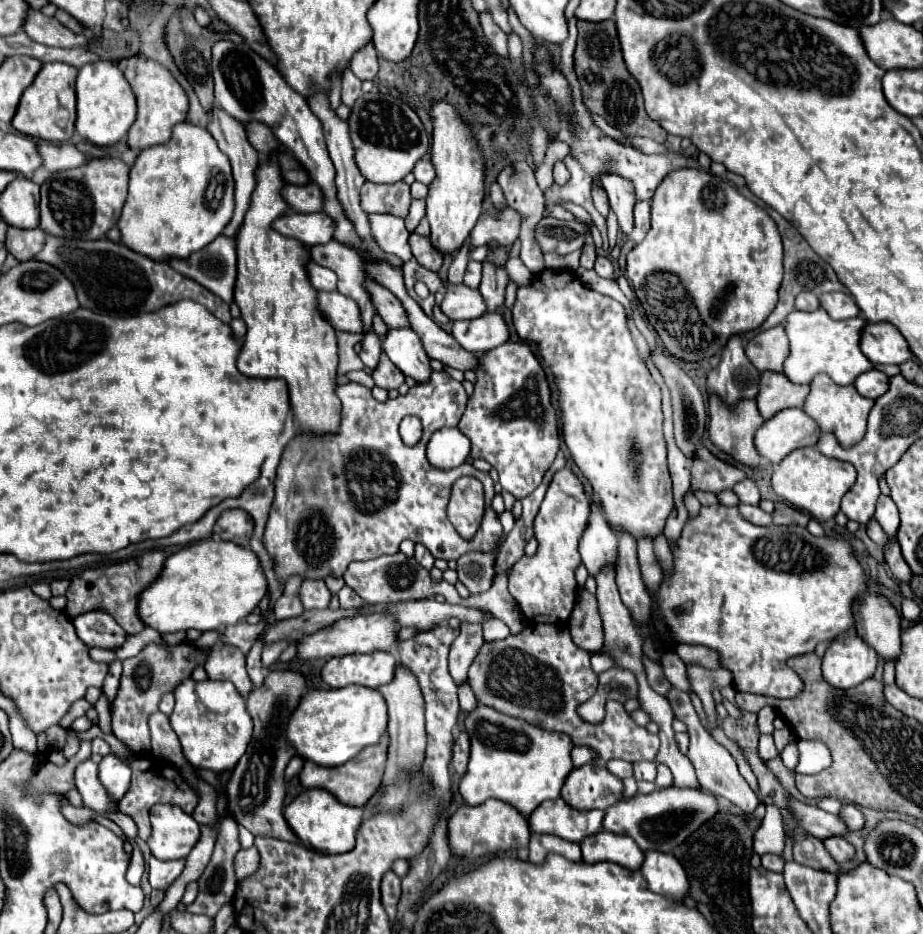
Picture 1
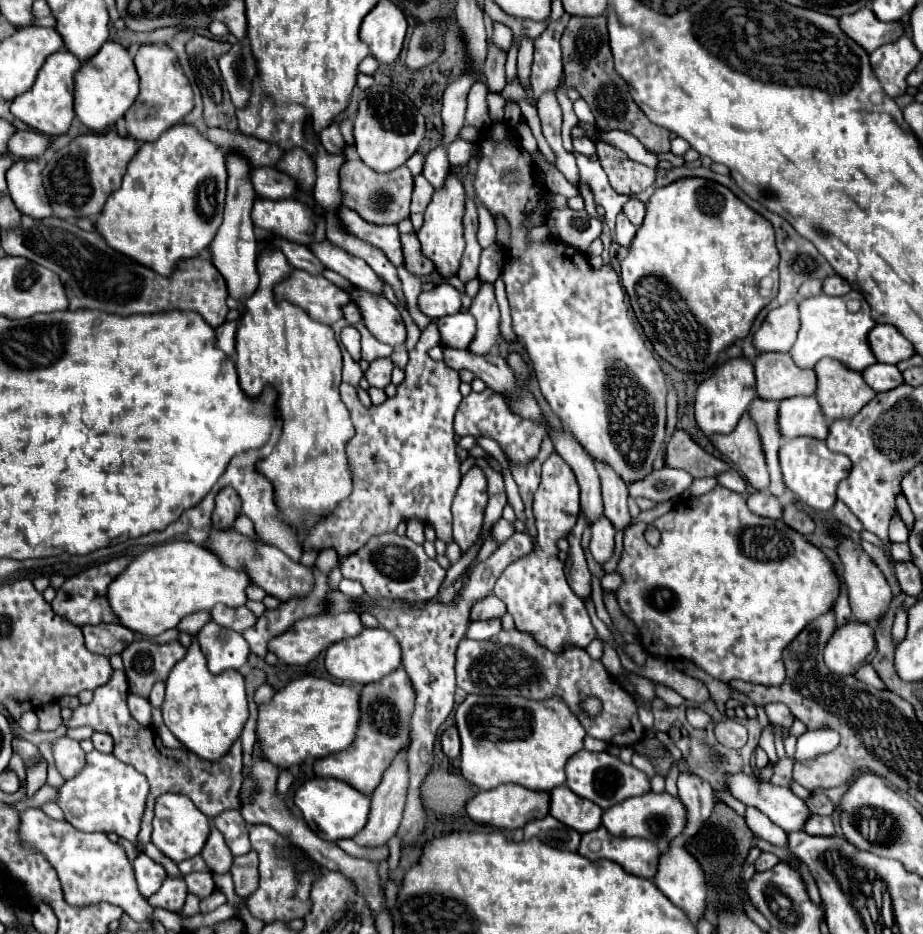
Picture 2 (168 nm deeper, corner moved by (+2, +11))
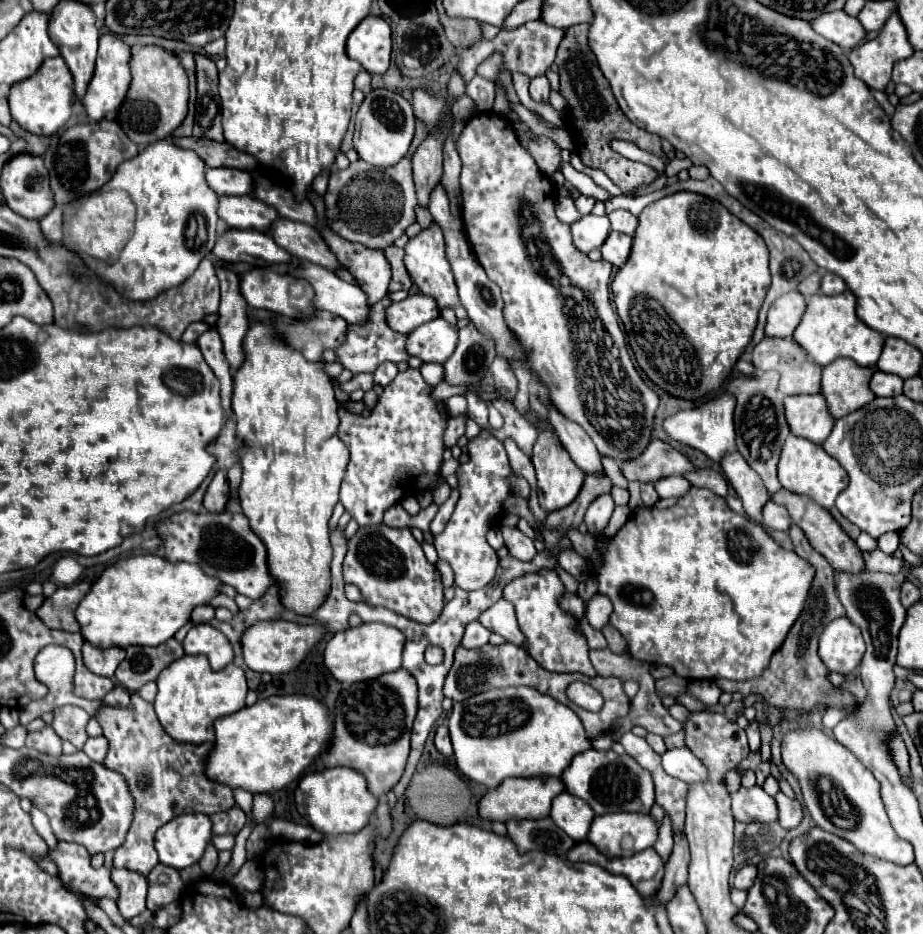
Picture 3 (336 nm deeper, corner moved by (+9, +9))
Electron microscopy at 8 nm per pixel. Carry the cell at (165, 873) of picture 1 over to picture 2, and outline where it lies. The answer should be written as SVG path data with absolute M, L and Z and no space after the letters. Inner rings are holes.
M140 854L136 860L134 860L134 872L136 872L136 882L138 882L138 890L144 898L148 898L150 894L154 894L162 882L166 880L168 872L164 870L162 864L154 862L152 858L148 858L146 854Z

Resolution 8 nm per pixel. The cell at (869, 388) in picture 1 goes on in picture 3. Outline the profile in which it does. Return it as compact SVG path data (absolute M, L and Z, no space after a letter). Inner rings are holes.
M877 370L871 378L871 390L875 396L899 396L903 392L903 380L899 376Z

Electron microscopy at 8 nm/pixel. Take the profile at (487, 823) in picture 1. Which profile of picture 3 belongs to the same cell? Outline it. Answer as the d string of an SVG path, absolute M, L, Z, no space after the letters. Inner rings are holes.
M533 776L533 778L509 778L495 790L489 790L479 802L479 814L487 820L505 822L509 816L517 818L545 818L551 812L551 802L565 790L561 778L555 776Z

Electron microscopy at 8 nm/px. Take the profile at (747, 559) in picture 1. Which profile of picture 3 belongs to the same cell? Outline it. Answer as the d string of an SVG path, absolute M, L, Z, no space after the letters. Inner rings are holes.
M689 488L689 492L679 498L679 502L671 508L657 510L657 508L639 508L635 510L629 520L619 528L619 532L609 540L607 550L603 552L603 562L599 568L593 570L593 578L597 580L599 594L605 594L613 602L613 614L611 614L611 626L621 632L621 636L627 640L627 650L633 658L649 664L663 664L673 668L677 676L687 680L715 680L715 678L727 678L727 680L751 680L761 676L761 672L767 668L769 658L775 650L781 648L789 628L801 614L801 608L805 606L805 596L809 594L809 584L813 580L813 566L805 564L793 550L783 550L761 526L753 524L745 516L735 514L727 502L703 488Z

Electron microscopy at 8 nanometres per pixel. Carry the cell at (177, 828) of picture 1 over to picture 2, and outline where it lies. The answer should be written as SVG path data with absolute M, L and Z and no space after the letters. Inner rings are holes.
M172 792L158 796L156 806L154 806L154 822L152 824L154 824L152 844L164 856L172 858L176 864L200 854L200 850L208 838L208 832L210 832L208 818L192 804L192 800L182 796L182 794L172 794Z

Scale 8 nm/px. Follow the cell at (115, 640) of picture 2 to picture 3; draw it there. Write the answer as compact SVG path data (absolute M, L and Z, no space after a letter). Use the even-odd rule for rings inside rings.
M83 644L83 662L89 668L89 672L97 676L113 678L123 658L125 652L121 652L121 648L109 648L109 652L99 652L99 648L93 648L91 644Z

